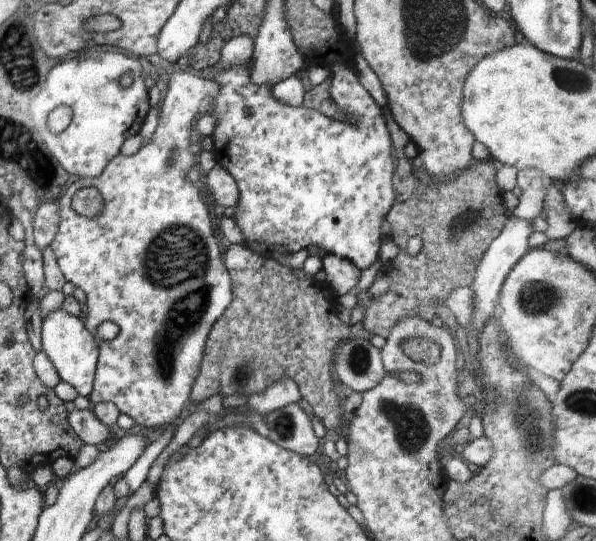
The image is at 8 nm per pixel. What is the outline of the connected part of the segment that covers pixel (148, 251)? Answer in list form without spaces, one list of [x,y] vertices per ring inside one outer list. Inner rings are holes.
[[[184,68],[178,73],[171,75],[171,78],[167,80],[168,91],[164,99],[162,99],[162,108],[159,109],[158,125],[154,131],[152,137],[149,139],[146,145],[142,146],[137,153],[132,156],[124,156],[122,154],[116,155],[108,165],[104,168],[101,175],[94,178],[78,177],[78,181],[74,181],[74,185],[68,187],[68,191],[63,193],[58,200],[58,207],[60,211],[60,225],[58,231],[55,233],[52,243],[49,245],[54,251],[54,255],[57,259],[58,267],[64,274],[65,280],[71,283],[74,287],[80,287],[86,293],[85,311],[87,311],[86,329],[90,330],[90,333],[94,335],[96,329],[104,323],[104,321],[111,321],[114,325],[118,325],[118,335],[110,341],[100,341],[98,343],[98,363],[95,373],[95,380],[93,383],[93,391],[89,395],[91,405],[110,402],[114,403],[120,410],[120,413],[125,417],[128,417],[131,421],[134,421],[138,425],[144,425],[151,428],[156,426],[171,425],[177,423],[178,415],[181,415],[184,405],[190,400],[190,393],[192,393],[192,387],[194,381],[198,377],[201,361],[203,359],[206,340],[212,326],[220,317],[224,310],[230,305],[232,301],[232,284],[228,269],[226,269],[223,261],[223,254],[220,252],[217,239],[214,239],[212,235],[212,223],[211,216],[208,213],[207,205],[204,204],[198,188],[194,186],[186,175],[191,169],[197,167],[197,157],[190,153],[188,149],[190,147],[191,131],[195,127],[196,117],[199,113],[209,114],[212,111],[212,105],[214,105],[214,99],[218,97],[220,93],[220,85],[212,79],[204,79],[199,75],[195,76],[190,73],[186,73]],[[81,188],[96,188],[101,192],[102,199],[104,199],[104,209],[102,209],[102,215],[94,217],[94,219],[88,219],[88,217],[82,217],[78,215],[72,209],[72,197]]]

